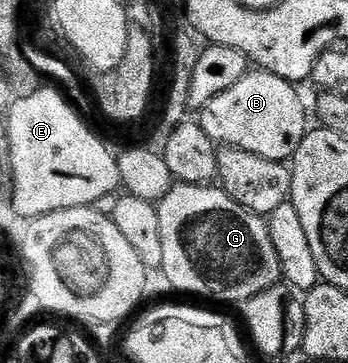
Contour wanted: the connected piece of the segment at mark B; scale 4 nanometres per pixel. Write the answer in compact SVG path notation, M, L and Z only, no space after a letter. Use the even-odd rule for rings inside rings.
M252 69L233 88L213 96L197 115L199 127L215 143L236 146L265 160L287 162L295 157L301 140L309 133L307 110L292 83L267 70Z

